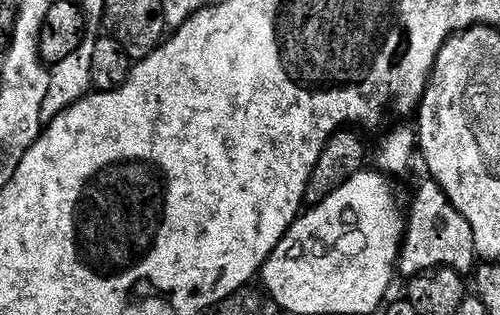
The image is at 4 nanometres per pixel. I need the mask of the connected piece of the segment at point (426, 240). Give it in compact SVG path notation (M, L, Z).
M424 179L412 197L412 210L407 210L406 213L404 243L400 247L398 262L399 272L405 273L405 278L408 279L430 273L434 269L453 269L461 275L468 275L473 272L477 261L478 254L470 223L466 223L464 216L452 206L438 182Z

